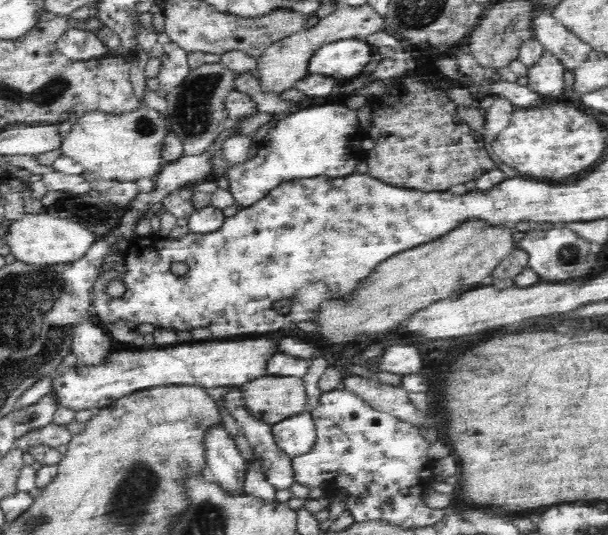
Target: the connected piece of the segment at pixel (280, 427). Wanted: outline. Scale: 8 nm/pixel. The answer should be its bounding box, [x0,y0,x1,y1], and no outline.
[270,411,315,457]

